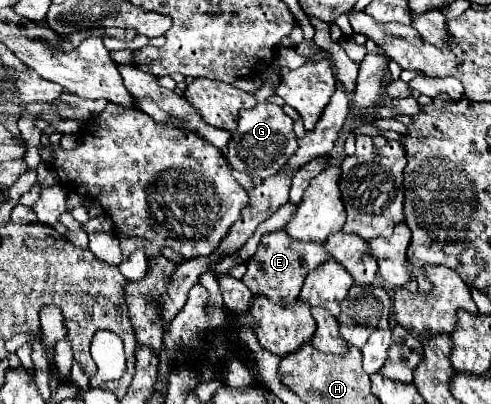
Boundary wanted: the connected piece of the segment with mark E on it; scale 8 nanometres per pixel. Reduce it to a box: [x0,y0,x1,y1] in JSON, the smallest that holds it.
[241,230,329,306]

